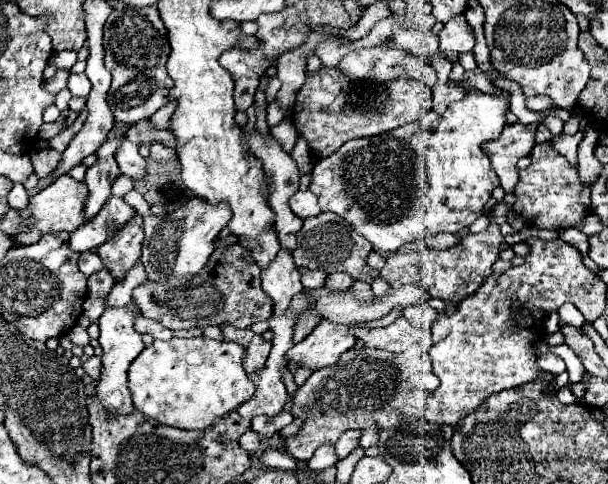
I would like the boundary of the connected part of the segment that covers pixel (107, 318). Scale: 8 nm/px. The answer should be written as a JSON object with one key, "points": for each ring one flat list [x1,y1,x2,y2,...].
{"points":[[136,305,122,307,122,309,108,307,98,321,98,325,100,325,98,341,100,341,100,347,104,353,102,353,102,375,100,375,96,393,98,393,98,399,104,405,104,409,108,409,108,413,114,413,114,415,128,415,134,411,132,395,128,389,128,367,144,349,142,335,134,331,134,311,138,311]]}

